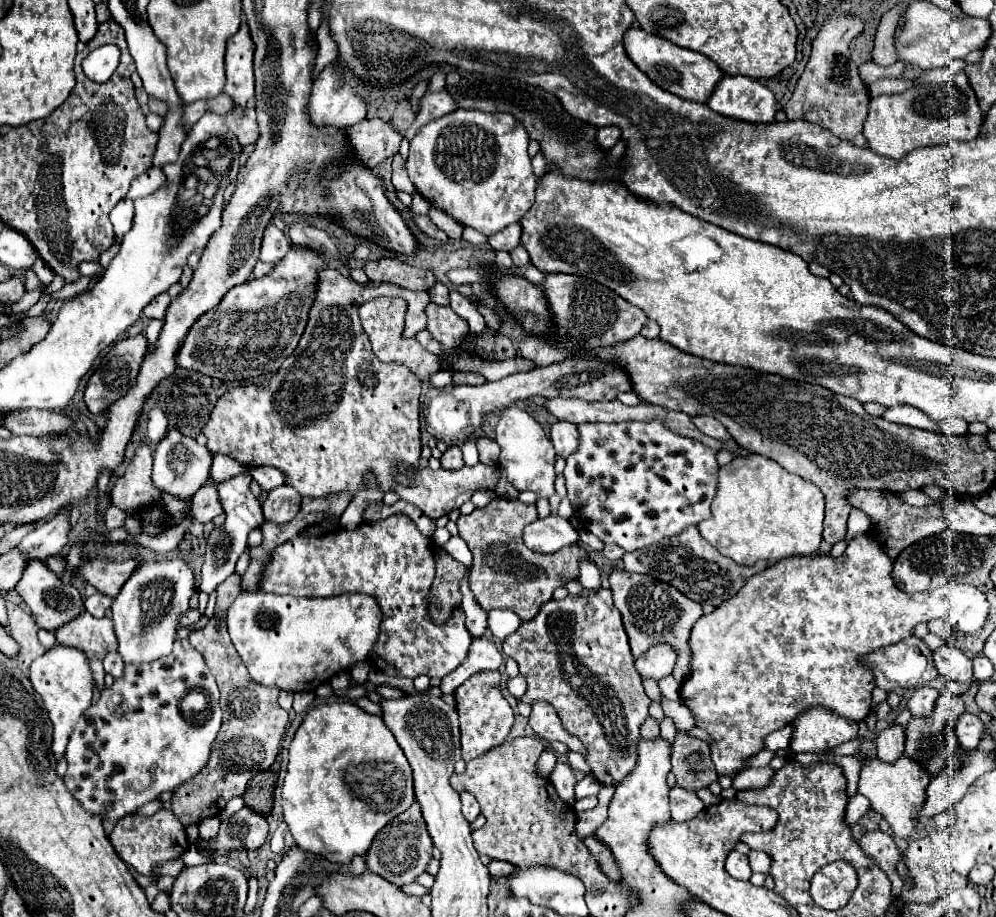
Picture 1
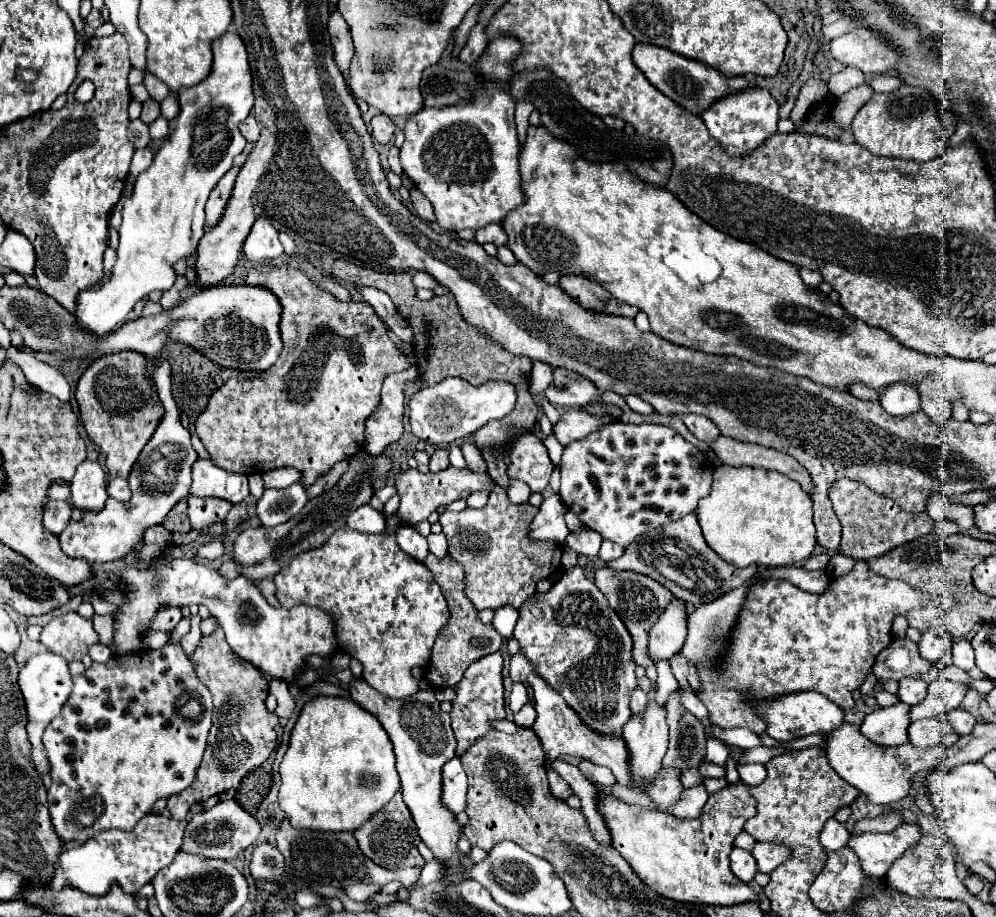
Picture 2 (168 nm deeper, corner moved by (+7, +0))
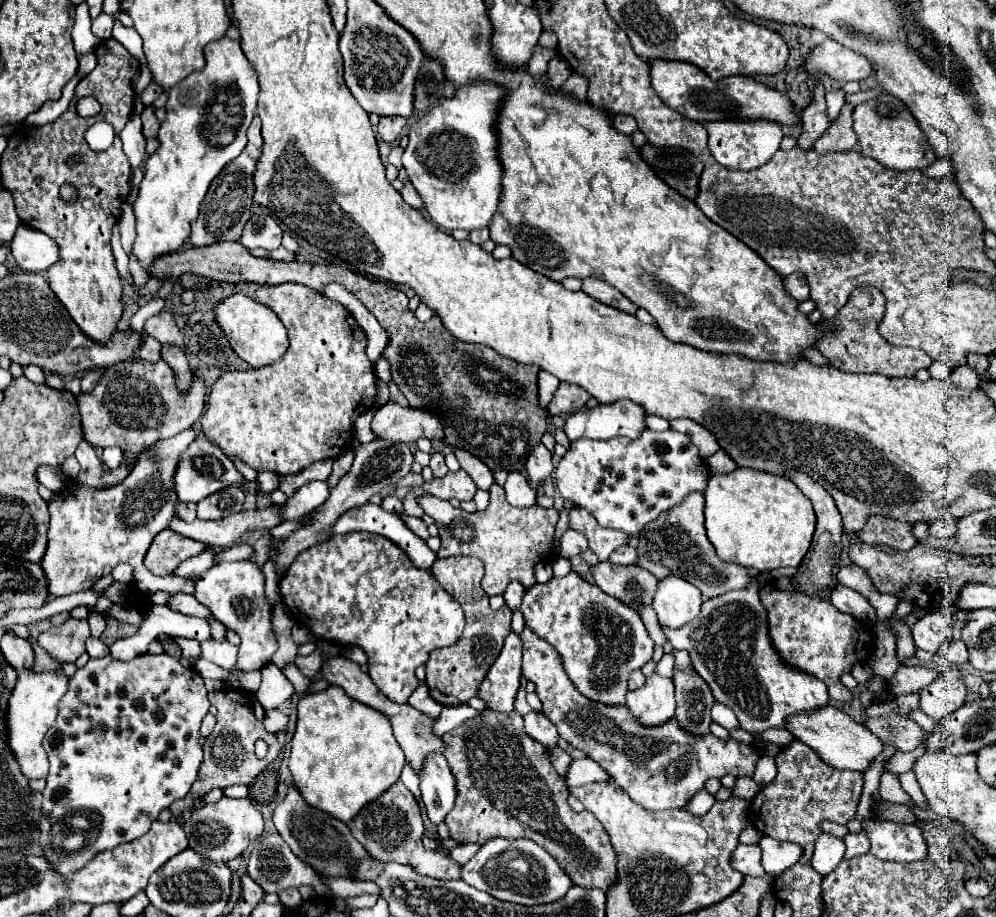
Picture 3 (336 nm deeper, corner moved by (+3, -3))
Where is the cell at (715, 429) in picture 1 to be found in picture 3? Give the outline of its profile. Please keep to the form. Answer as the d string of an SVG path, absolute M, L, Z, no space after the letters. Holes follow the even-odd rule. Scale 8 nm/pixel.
M676 419L676 421L670 421L670 429L676 429L680 433L686 433L692 439L692 443L700 449L700 457L704 457L704 459L708 459L710 455L714 455L720 449L716 437L706 427L698 425L692 419Z

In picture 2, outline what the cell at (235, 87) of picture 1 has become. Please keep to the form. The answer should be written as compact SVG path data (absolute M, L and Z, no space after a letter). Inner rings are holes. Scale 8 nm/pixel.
M230 30L212 42L212 70L204 82L196 86L180 88L176 98L180 98L180 114L170 120L170 132L164 138L162 148L154 154L154 160L146 172L142 172L134 184L132 196L122 198L122 226L120 226L120 246L118 246L118 262L112 268L112 278L94 286L90 290L80 292L78 310L74 318L80 328L86 328L98 336L106 336L116 326L120 326L134 304L150 294L152 290L170 290L176 274L172 270L174 262L186 258L192 250L196 250L202 234L204 234L204 204L208 200L210 190L216 182L232 168L234 158L244 150L246 140L240 134L240 122L250 114L254 106L254 88L252 88L252 70L248 64L248 52L242 38Z

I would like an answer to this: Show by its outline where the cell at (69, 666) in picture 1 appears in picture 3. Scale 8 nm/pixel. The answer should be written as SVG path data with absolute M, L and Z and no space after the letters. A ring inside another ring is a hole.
M22 671L18 675L8 707L8 729L10 729L8 745L12 745L12 751L16 753L22 773L28 779L48 777L48 757L46 751L42 749L42 739L46 731L54 725L58 713L58 701L66 691L68 691L68 677L62 671L48 671L48 673Z

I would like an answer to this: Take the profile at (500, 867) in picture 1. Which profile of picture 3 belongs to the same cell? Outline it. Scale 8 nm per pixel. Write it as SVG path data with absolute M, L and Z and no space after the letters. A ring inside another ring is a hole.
M464 843L464 845L456 847L456 849L452 849L450 853L452 853L452 859L454 859L456 863L464 865L472 855L476 855L478 849L480 849L480 845L476 845L476 843Z

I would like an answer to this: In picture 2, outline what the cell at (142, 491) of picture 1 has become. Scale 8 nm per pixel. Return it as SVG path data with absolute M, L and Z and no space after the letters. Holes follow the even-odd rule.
M118 352L118 354L110 354L110 356L102 356L102 358L94 360L86 368L86 372L82 374L82 378L76 386L76 400L78 400L78 408L80 408L82 426L86 428L90 440L96 446L100 446L102 452L106 454L106 464L108 464L110 476L120 474L120 476L128 478L132 464L136 462L140 450L150 440L156 426L160 424L160 418L164 416L162 402L152 400L152 386L146 378L146 356L142 356L138 352Z

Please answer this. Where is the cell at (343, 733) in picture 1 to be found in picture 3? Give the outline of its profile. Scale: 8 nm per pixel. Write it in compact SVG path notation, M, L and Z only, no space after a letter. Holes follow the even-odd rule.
M334 685L300 699L288 769L294 787L310 807L348 823L400 779L402 767L404 753L384 715L352 701Z

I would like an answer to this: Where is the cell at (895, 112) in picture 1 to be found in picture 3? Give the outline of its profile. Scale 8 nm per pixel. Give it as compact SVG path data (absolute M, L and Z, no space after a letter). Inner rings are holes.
M882 93L878 99L864 101L854 109L854 133L858 135L860 151L864 155L896 171L926 169L938 159L936 151L928 147L928 139L924 139L924 133L920 131L916 117L908 113L908 107L904 105L904 101L888 93Z

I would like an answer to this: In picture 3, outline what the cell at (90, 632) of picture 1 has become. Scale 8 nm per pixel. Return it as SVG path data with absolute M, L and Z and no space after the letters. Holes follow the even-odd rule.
M68 619L58 627L40 633L38 643L60 663L74 663L86 651L90 627L86 619Z

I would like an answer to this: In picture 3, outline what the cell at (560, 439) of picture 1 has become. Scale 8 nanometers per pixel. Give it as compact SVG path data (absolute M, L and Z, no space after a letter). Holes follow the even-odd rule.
M616 401L610 405L598 405L594 409L582 409L572 413L564 431L570 441L580 437L590 439L612 439L612 437L630 437L636 439L644 423L646 411L632 401Z

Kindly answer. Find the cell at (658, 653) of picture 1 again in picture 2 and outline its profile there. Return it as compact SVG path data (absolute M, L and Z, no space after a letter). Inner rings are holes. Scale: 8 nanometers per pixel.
M672 600L666 610L660 614L656 624L650 630L650 642L648 642L648 652L652 660L668 660L674 656L686 638L686 604L684 600Z

